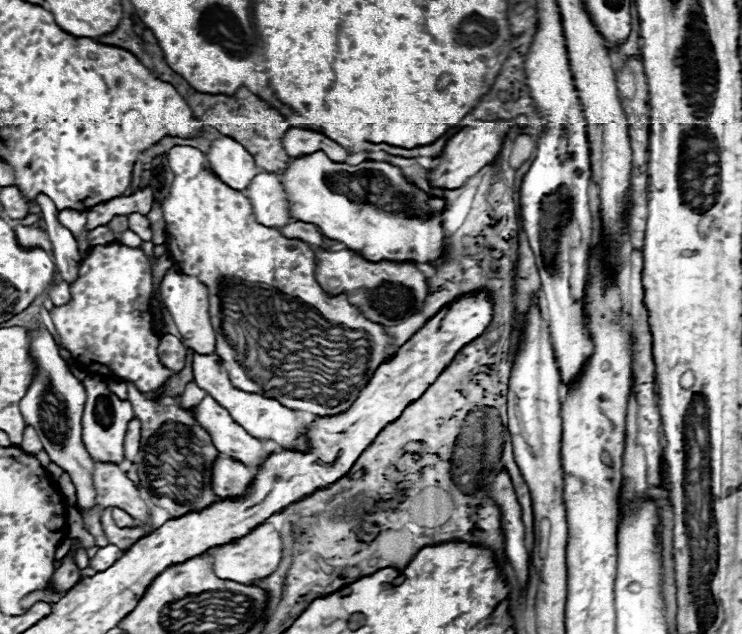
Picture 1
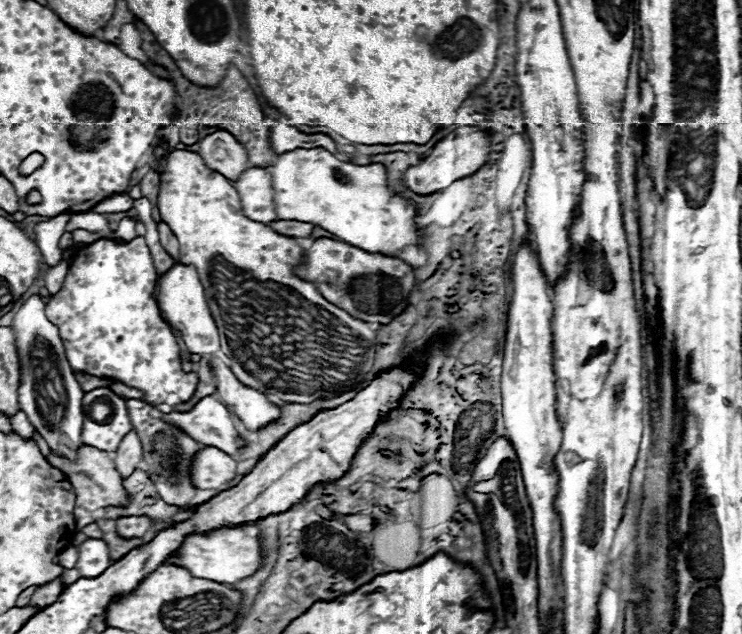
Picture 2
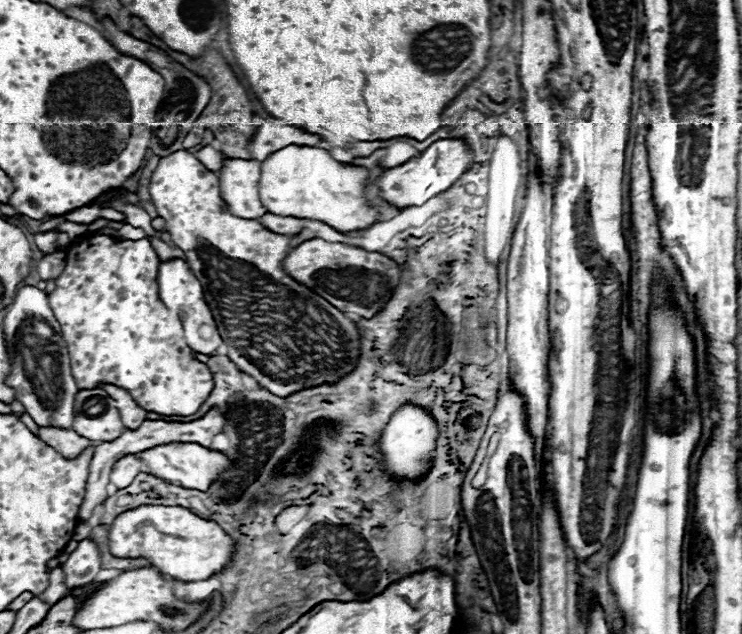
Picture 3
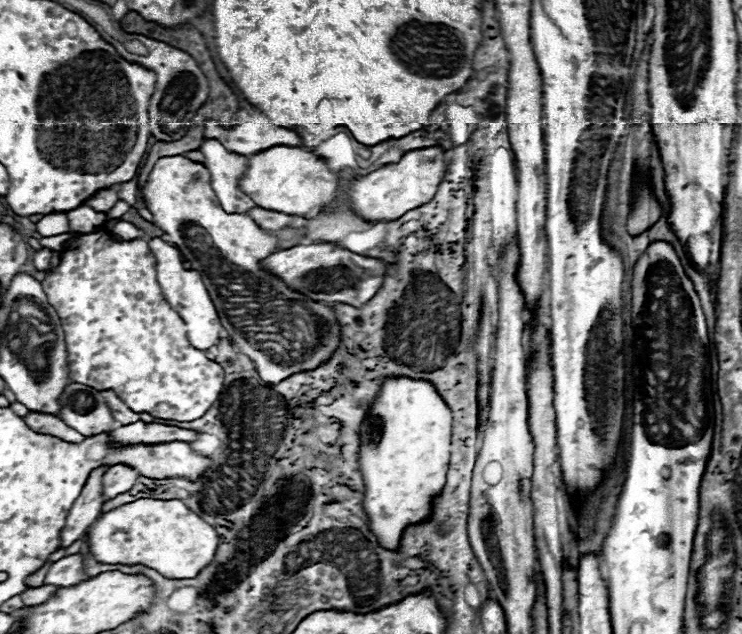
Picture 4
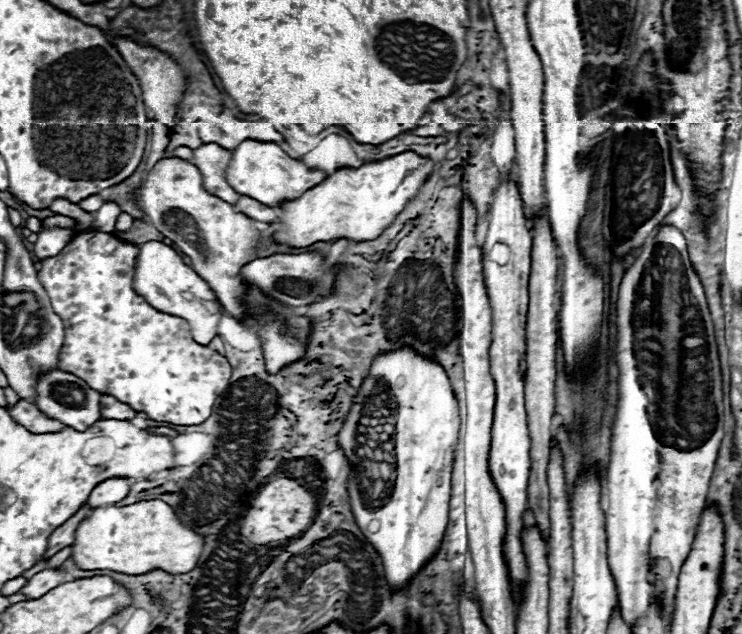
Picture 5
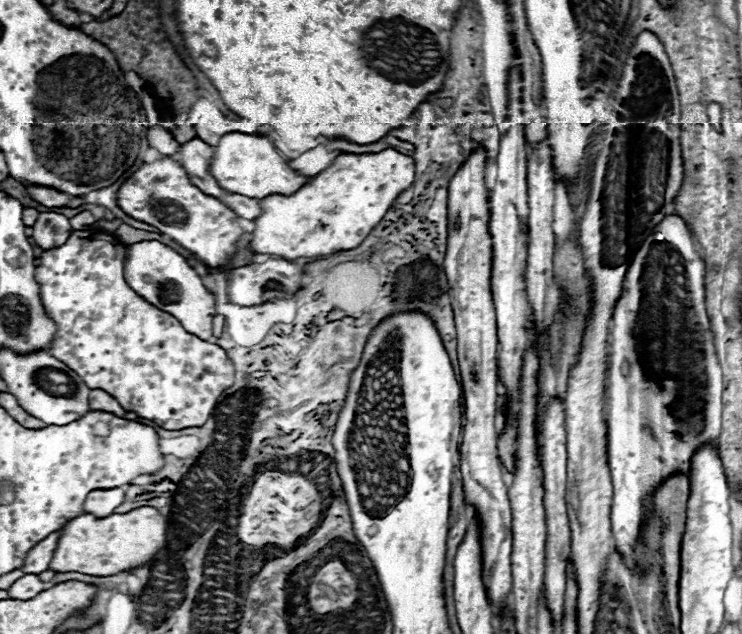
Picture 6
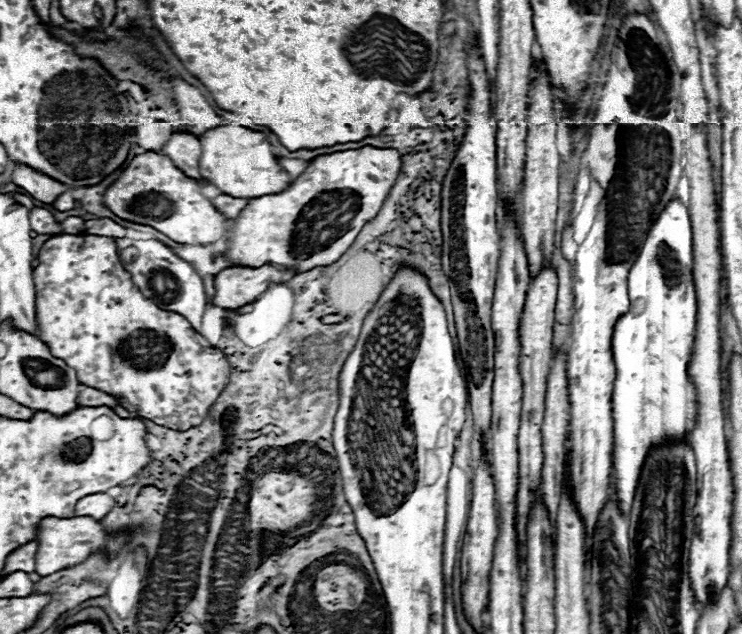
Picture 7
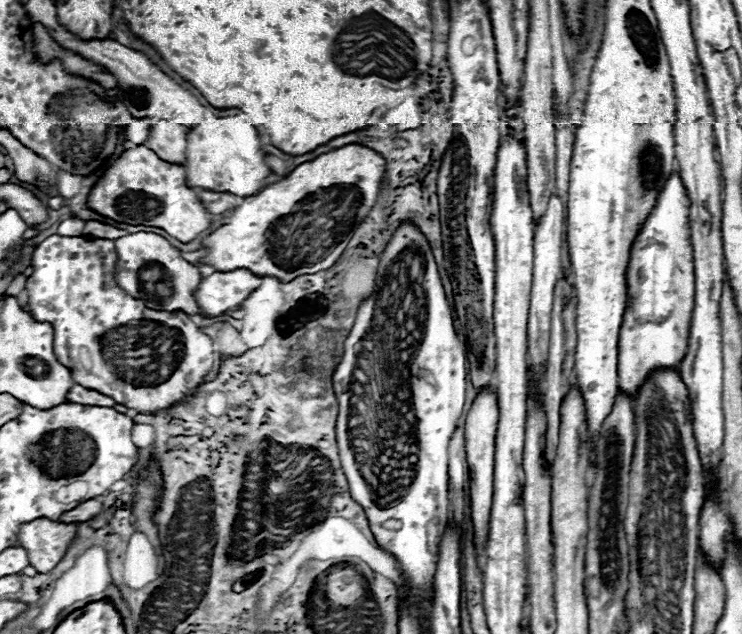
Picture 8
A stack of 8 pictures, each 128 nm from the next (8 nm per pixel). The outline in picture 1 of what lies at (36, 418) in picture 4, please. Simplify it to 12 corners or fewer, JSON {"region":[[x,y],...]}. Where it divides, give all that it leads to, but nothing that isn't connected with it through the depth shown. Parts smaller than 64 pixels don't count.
{"region":[[96,462],[96,504],[152,526],[152,506],[118,466]]}

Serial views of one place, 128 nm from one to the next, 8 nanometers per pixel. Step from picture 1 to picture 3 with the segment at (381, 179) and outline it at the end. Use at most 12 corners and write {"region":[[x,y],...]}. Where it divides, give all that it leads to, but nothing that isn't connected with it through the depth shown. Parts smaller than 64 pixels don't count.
{"region":[[286,146],[262,162],[270,214],[352,234],[378,222],[368,170]]}

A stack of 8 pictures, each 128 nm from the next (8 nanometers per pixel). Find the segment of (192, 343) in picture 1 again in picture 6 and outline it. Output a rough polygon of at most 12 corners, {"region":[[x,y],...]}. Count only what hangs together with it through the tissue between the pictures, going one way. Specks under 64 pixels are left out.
{"region":[[130,244],[128,286],[208,340],[212,292],[180,254]]}

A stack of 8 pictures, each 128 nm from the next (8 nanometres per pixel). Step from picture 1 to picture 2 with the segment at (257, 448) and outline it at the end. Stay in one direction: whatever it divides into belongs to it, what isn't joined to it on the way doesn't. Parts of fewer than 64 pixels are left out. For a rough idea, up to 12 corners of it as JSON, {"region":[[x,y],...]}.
{"region":[[212,394],[166,420],[206,446],[234,456],[240,434]]}

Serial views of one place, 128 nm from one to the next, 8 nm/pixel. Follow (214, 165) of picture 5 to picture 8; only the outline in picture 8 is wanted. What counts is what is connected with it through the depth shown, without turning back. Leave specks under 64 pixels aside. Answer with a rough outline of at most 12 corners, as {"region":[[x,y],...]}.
{"region":[[154,120],[146,146],[166,162],[186,162],[186,128]]}

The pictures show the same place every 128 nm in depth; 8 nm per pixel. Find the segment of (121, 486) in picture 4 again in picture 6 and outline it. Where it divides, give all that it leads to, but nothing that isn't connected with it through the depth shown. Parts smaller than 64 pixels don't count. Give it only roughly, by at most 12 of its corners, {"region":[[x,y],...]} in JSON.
{"region":[[122,488],[92,490],[84,512],[94,516],[112,514],[124,500]]}

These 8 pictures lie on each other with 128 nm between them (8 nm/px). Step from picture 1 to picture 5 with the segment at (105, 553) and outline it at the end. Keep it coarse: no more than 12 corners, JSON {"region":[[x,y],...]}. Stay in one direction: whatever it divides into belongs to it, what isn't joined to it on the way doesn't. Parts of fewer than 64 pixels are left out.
{"region":[[46,568],[20,590],[40,598],[64,582],[64,568]]}

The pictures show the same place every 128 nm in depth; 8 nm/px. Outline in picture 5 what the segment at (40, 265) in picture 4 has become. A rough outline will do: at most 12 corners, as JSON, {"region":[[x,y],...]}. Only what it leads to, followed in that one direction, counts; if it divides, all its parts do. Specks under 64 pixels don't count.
{"region":[[74,230],[38,232],[34,254],[42,262],[56,256]]}

